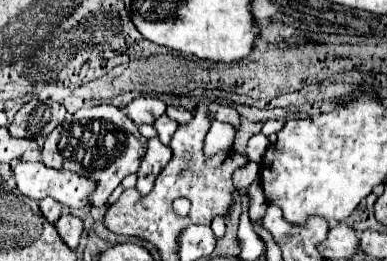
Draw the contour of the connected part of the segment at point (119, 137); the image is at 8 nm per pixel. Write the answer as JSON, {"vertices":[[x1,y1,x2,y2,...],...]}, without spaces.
{"vertices":[[97,105,97,107,83,107,79,109,75,115,67,117,59,127,55,127,53,133,49,133,45,137,45,143,41,147,41,163,53,169,65,169,65,171,75,171,91,181,95,181,95,191,91,193,91,205,93,207,103,207,107,197,111,195,111,191,123,181,123,177,127,177,129,173,137,173,141,159,145,155,145,147,147,147,147,139,139,135,137,125,127,119,127,115,113,107,113,105]]}

